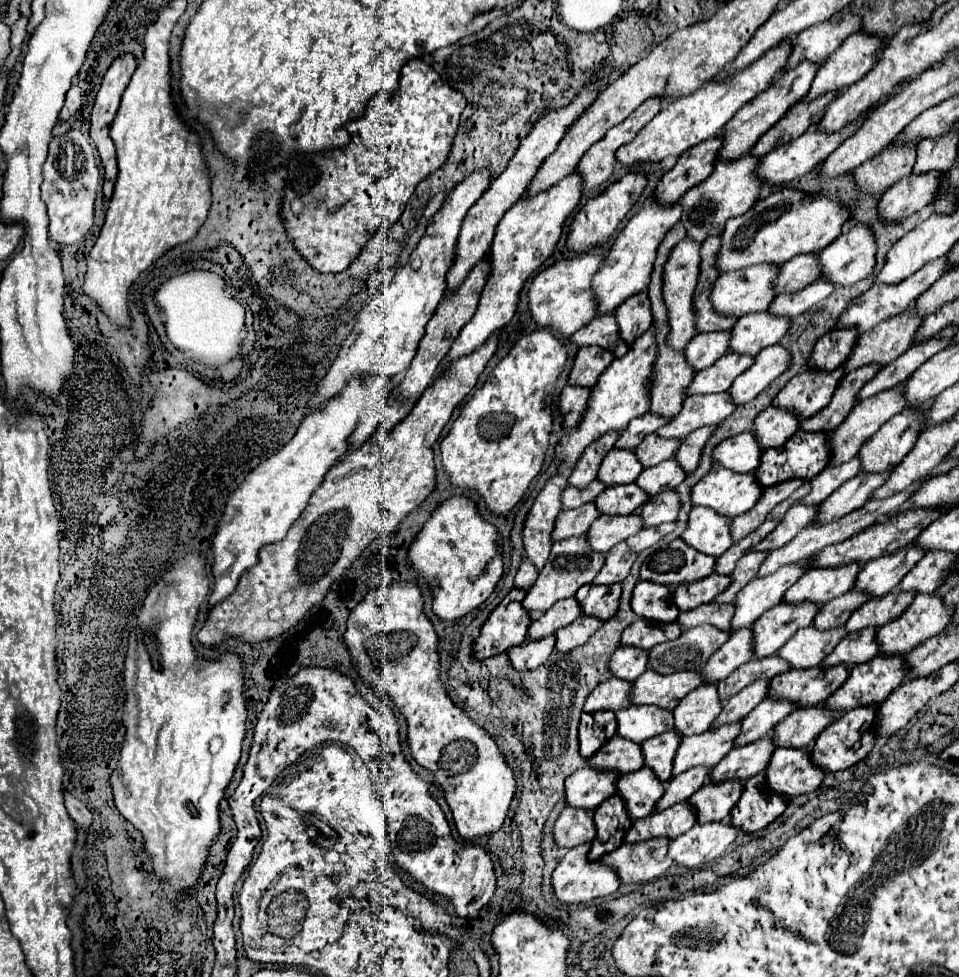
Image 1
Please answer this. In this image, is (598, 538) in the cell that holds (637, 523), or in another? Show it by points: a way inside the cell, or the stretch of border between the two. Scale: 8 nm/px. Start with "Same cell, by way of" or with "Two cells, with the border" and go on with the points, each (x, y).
Same cell, by way of (622, 531)

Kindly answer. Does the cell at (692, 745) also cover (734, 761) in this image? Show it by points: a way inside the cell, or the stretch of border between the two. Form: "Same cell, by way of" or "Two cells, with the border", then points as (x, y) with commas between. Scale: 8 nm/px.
Two cells, with the border (712, 767), (717, 766), (717, 764), (735, 747)

